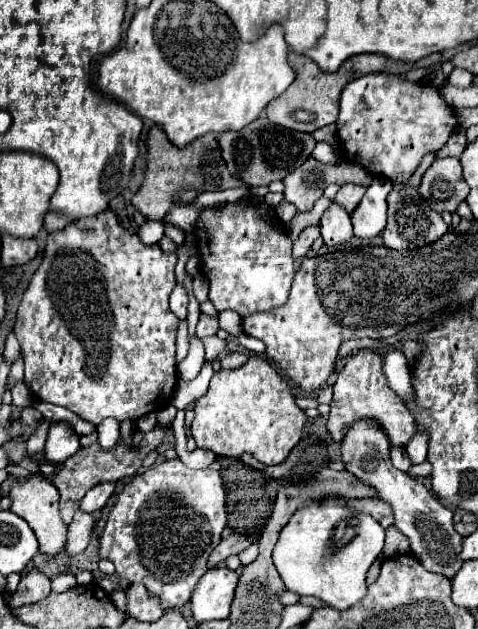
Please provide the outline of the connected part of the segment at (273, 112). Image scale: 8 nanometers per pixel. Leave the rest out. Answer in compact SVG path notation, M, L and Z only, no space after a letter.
M289 51L289 65L295 69L297 79L289 85L289 89L285 93L281 93L281 97L273 99L267 105L265 113L271 123L281 125L285 129L293 129L293 131L305 131L305 133L313 133L315 129L337 121L341 91L353 79L359 79L369 73L405 73L405 69L409 69L407 63L395 61L395 59L379 55L379 53L365 53L365 55L349 57L335 73L321 71L313 61L309 61L309 57L297 55L293 51Z

